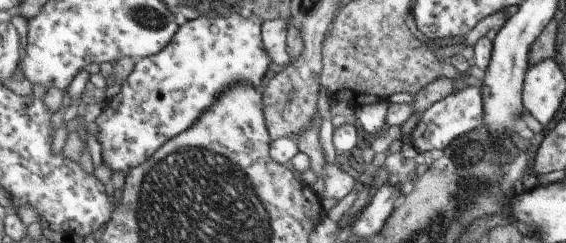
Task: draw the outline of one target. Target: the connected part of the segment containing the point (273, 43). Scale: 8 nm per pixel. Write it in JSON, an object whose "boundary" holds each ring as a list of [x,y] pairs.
{"boundary":[[[274,19],[265,21],[262,35],[264,36],[264,46],[272,56],[274,63],[280,66],[288,66],[293,62],[291,54],[288,52],[288,29],[292,20]]]}

